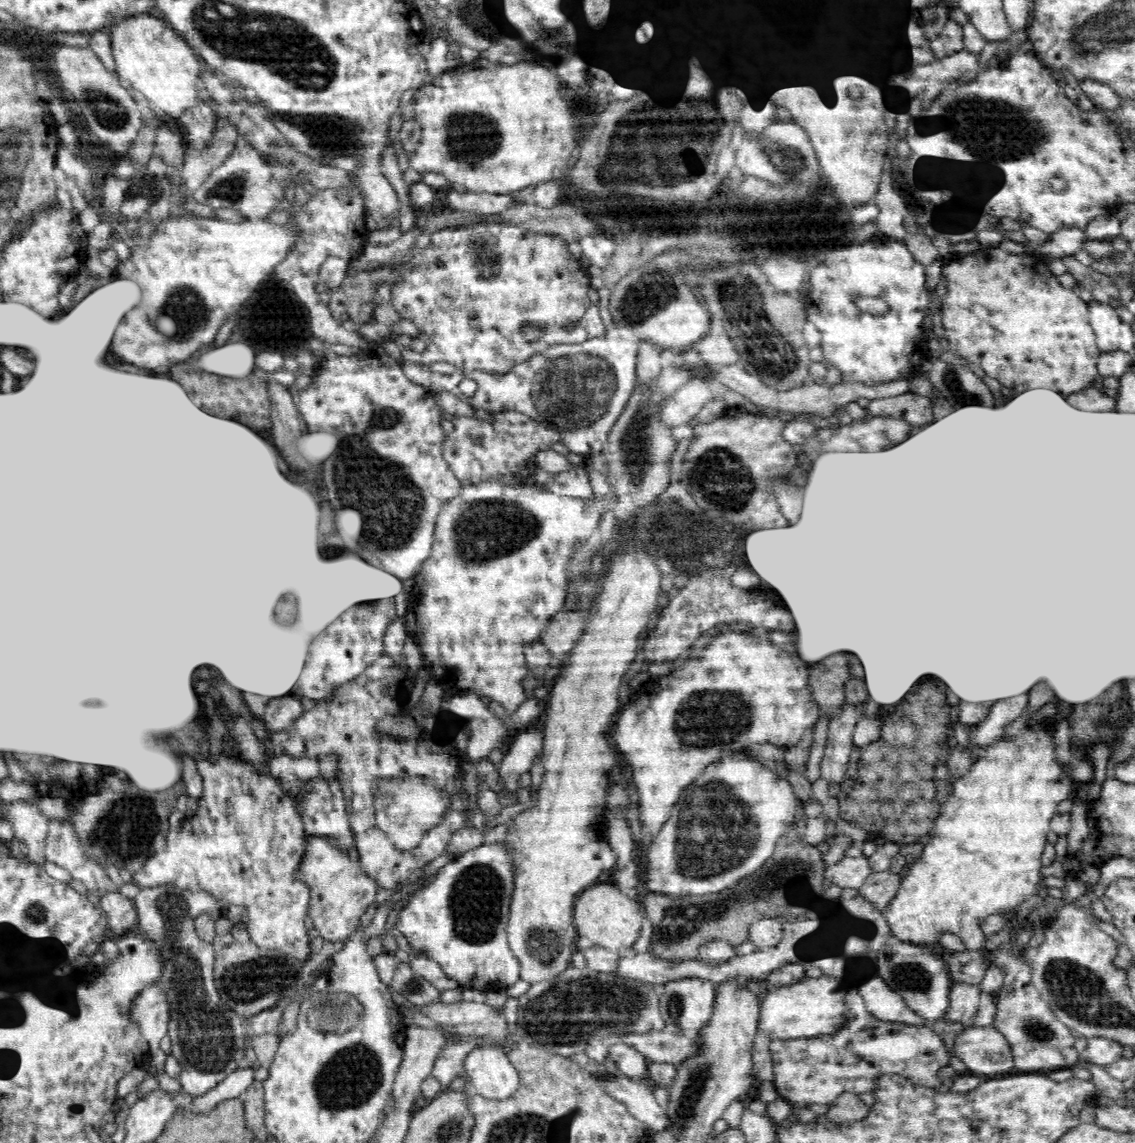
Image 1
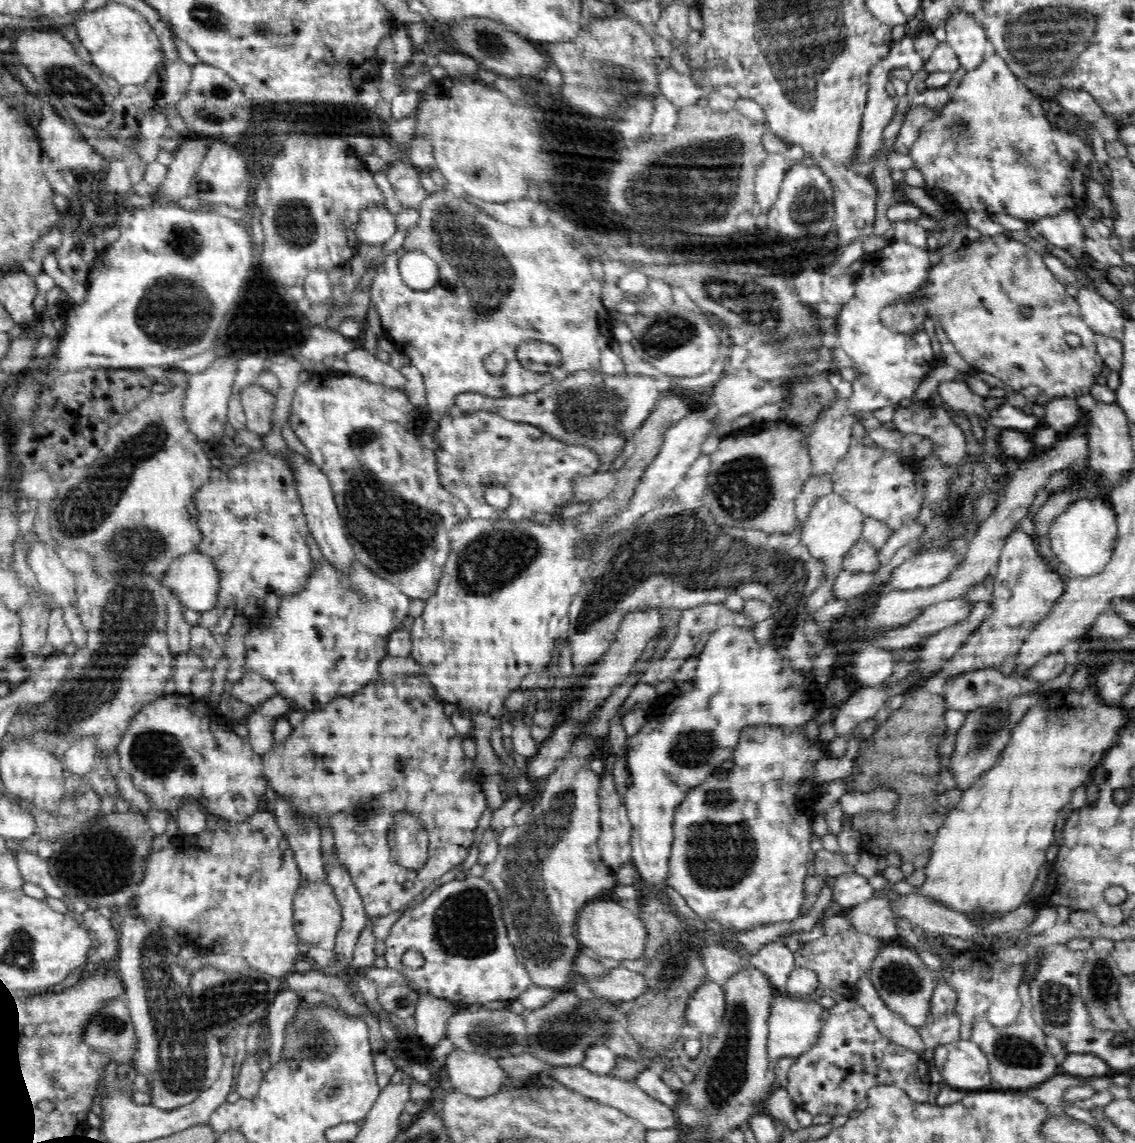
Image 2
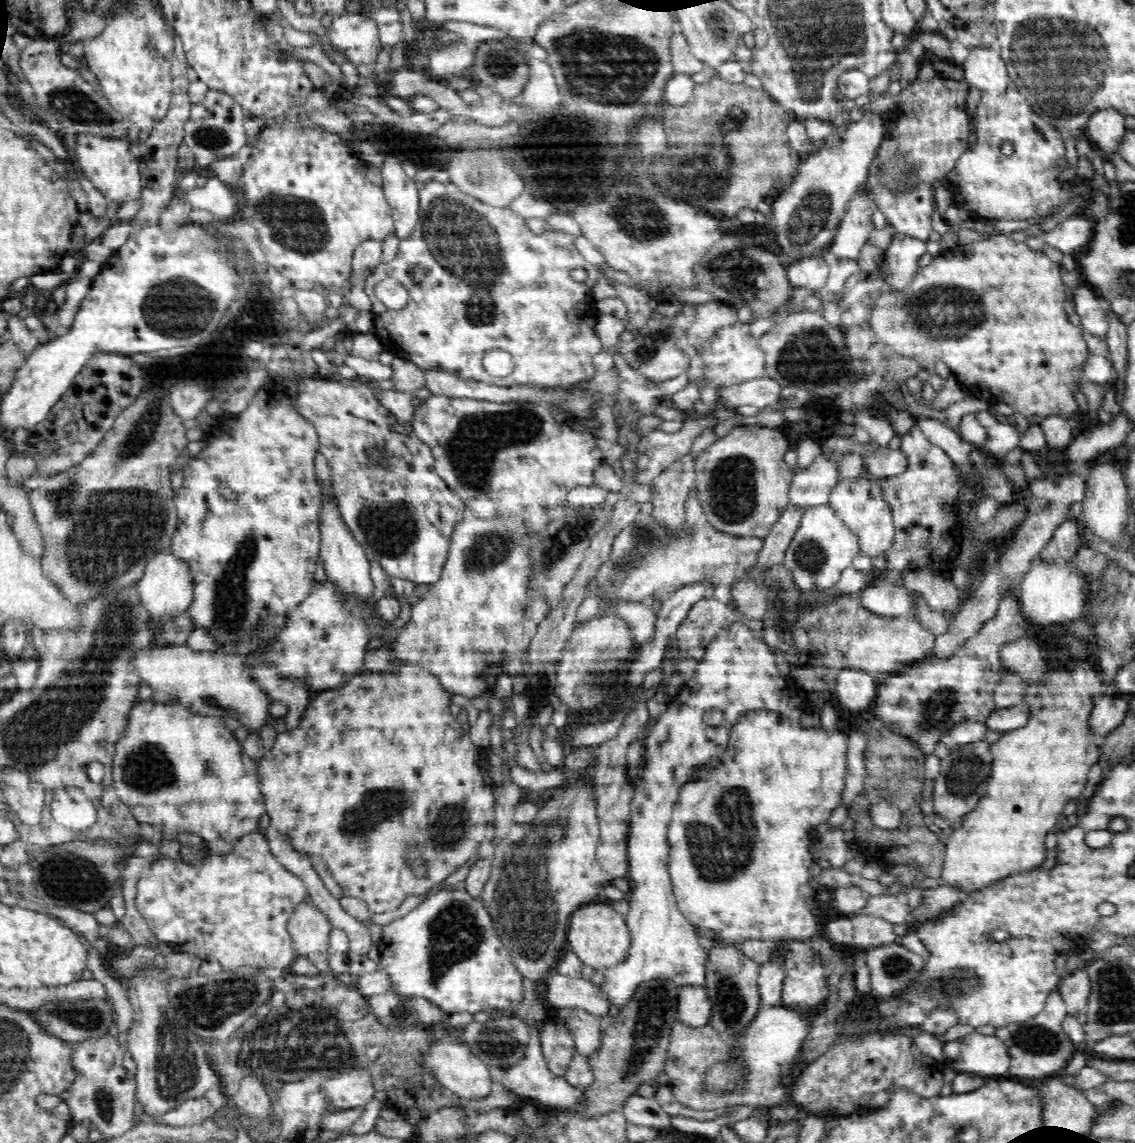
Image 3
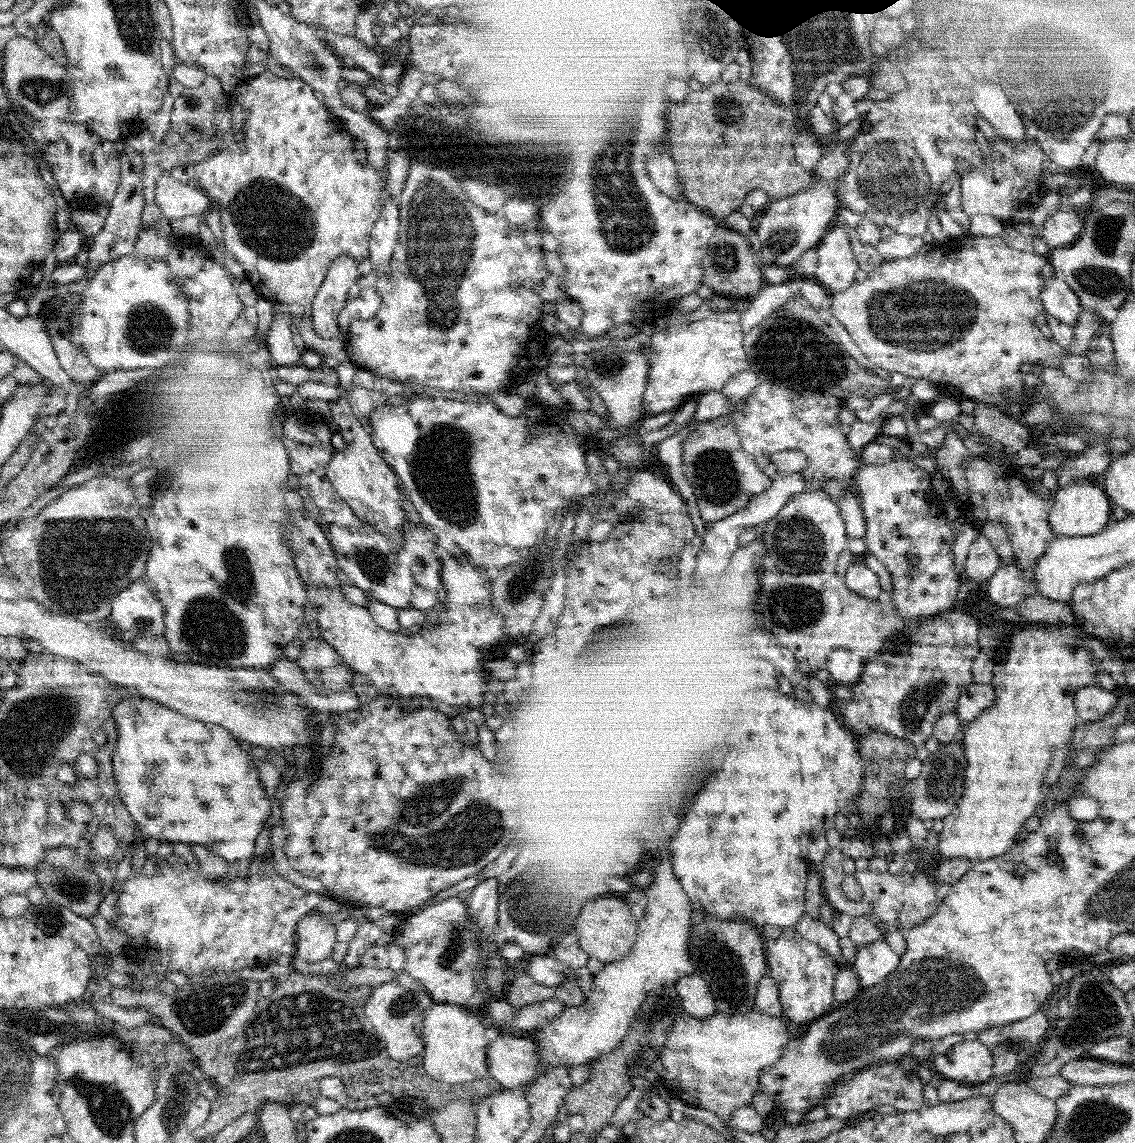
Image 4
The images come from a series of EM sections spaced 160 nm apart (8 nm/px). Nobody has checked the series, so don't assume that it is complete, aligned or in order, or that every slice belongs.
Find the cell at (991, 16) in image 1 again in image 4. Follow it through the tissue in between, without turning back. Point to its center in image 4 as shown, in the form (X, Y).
(991, 103)

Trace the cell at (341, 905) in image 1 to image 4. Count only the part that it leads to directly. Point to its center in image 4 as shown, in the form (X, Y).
(317, 939)

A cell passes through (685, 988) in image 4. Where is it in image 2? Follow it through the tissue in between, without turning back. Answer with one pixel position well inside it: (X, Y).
(706, 1009)

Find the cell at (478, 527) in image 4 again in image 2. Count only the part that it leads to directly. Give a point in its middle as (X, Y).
(481, 450)

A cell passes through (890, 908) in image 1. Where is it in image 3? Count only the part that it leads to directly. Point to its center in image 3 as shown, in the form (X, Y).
(1038, 769)

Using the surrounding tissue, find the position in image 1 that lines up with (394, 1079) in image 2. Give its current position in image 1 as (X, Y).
(411, 1070)

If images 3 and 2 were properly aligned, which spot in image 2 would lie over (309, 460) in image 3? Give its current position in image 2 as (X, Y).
(311, 484)

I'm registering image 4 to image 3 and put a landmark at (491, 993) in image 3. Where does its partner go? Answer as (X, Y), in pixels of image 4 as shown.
(500, 977)

